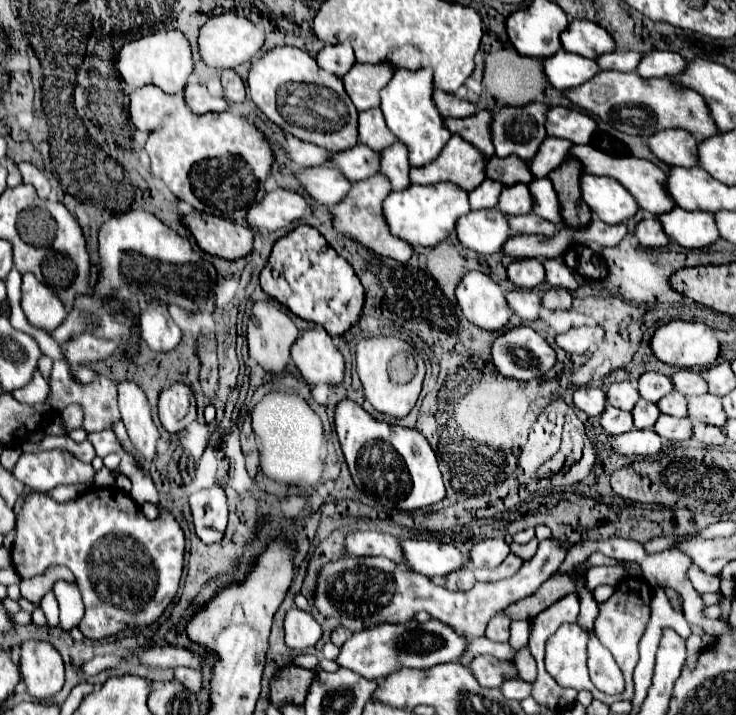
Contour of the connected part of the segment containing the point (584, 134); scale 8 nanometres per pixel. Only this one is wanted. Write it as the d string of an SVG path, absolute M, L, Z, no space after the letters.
M557 106L547 110L545 130L547 130L547 136L565 138L571 144L589 144L595 132L595 122L583 112Z

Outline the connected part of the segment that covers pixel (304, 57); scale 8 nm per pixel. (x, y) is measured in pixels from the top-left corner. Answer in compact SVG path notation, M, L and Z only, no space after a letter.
M347 42L325 46L315 58L293 46L275 46L251 64L247 76L249 96L255 106L283 132L293 134L303 142L325 146L325 150L329 152L341 152L357 144L359 112L349 100L339 78L345 76L345 72L351 70L353 64L355 54Z

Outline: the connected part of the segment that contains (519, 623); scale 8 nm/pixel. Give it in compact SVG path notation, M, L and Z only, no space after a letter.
M514 620L511 622L511 636L509 636L509 644L513 644L515 650L528 645L529 641L529 625L528 620Z

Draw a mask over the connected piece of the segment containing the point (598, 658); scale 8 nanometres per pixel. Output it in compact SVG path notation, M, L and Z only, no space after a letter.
M593 630L589 634L589 674L591 682L605 694L623 692L623 674L615 664L611 652L601 646Z

